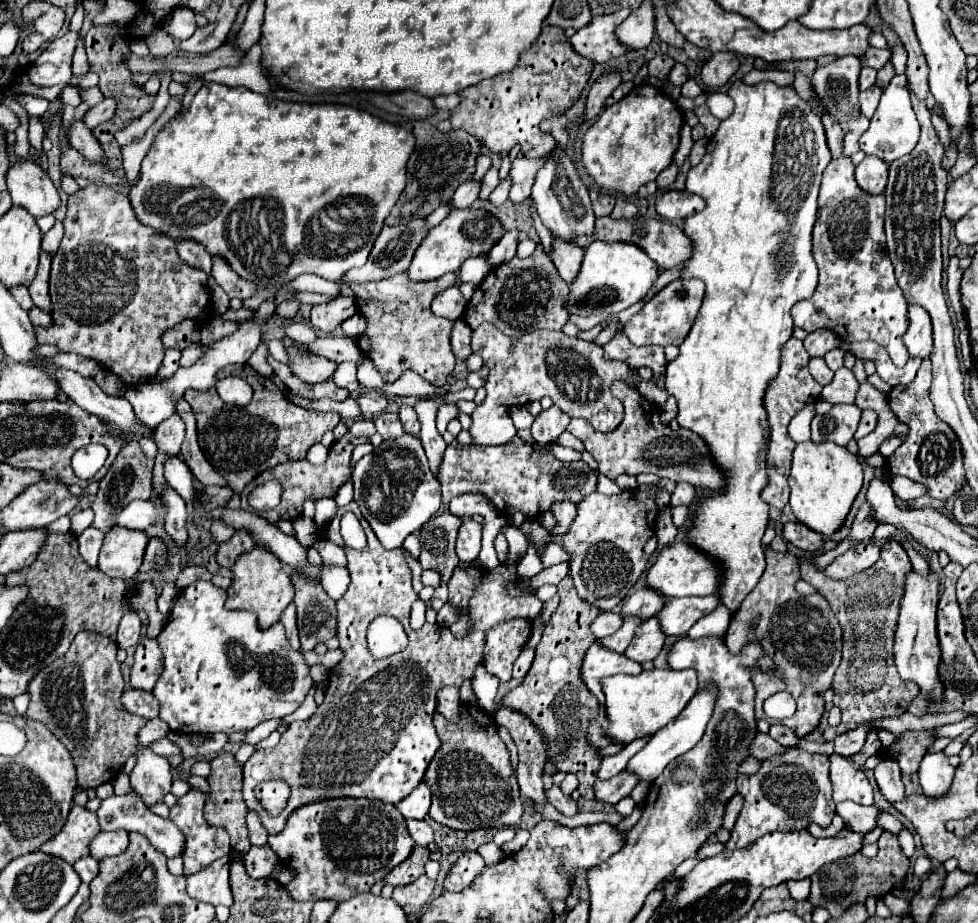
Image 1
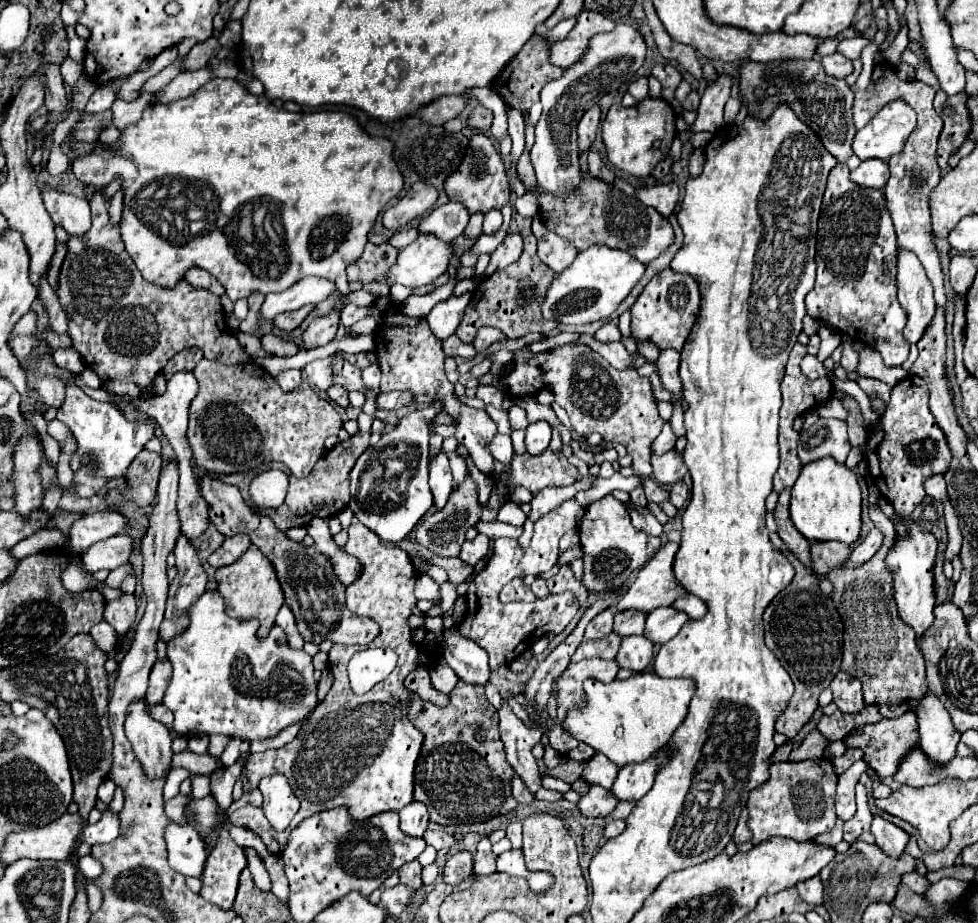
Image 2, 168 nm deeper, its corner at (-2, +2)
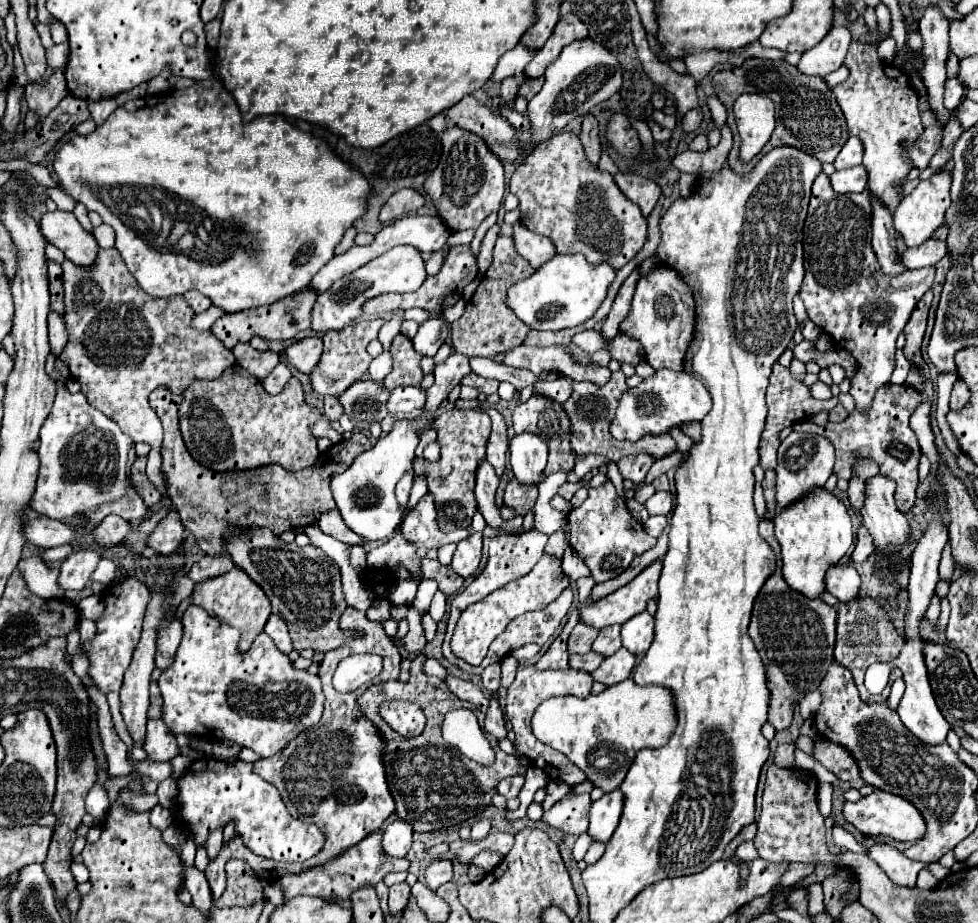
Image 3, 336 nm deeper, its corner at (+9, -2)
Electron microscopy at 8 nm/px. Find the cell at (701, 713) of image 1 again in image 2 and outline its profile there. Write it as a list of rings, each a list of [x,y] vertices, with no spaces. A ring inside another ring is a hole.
[[[665,745],[663,749],[659,749],[653,757],[649,757],[643,763],[625,765],[619,771],[611,791],[615,793],[615,797],[619,801],[623,801],[623,799],[641,799],[651,789],[655,773],[659,769],[663,769],[663,765],[667,765],[667,761],[671,761],[671,757],[675,753],[677,753],[677,749]]]

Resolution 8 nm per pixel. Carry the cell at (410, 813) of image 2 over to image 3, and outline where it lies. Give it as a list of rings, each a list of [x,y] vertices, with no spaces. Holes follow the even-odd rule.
[[[396,819],[394,823],[386,825],[382,833],[382,849],[386,855],[406,857],[406,853],[410,851],[410,845],[412,845],[412,827],[406,821]]]

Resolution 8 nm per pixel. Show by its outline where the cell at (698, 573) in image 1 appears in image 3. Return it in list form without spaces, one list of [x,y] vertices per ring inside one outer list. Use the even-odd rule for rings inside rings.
[[[656,561],[652,565],[648,565],[648,569],[644,569],[634,581],[630,581],[628,585],[620,587],[618,591],[614,591],[612,595],[608,597],[602,597],[602,599],[592,599],[592,587],[596,585],[592,581],[592,577],[586,577],[582,579],[582,585],[578,587],[578,599],[580,599],[580,621],[586,623],[588,627],[594,627],[594,629],[604,629],[608,625],[622,625],[626,623],[630,617],[642,613],[646,609],[646,603],[648,599],[652,597],[658,597],[658,577],[660,577],[660,571],[662,571],[662,563]]]

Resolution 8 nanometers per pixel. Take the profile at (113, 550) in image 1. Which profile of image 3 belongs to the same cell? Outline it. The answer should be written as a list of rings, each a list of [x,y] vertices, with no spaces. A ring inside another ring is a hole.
[[[78,549],[70,557],[64,559],[60,567],[60,577],[58,585],[68,591],[68,589],[84,589],[90,581],[92,571],[96,569],[100,561],[100,553],[96,549]]]

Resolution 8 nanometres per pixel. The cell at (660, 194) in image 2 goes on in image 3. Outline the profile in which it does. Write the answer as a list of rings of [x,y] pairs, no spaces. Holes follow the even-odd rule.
[[[616,173],[614,181],[620,187],[620,191],[640,207],[642,215],[648,217],[660,197],[658,183],[648,177],[632,175],[632,173]]]

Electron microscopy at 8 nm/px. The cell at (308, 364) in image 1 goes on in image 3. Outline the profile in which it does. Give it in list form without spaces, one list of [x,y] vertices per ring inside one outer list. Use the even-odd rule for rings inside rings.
[[[356,381],[340,395],[344,413],[354,423],[356,431],[368,431],[372,423],[380,423],[386,415],[390,391],[374,381]]]

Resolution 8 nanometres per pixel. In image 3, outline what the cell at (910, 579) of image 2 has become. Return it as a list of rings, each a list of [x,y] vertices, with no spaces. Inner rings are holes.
[[[874,475],[866,481],[866,499],[860,515],[864,527],[874,537],[878,555],[894,549],[898,543],[904,543],[910,535],[906,515],[896,509],[894,491],[896,483],[890,477]]]

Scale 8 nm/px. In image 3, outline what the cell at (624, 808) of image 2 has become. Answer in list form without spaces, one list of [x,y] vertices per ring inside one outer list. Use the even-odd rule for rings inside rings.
[[[582,833],[582,835],[578,837],[578,841],[576,841],[576,845],[574,845],[574,859],[576,859],[576,861],[582,861],[582,859],[584,859],[590,843],[592,843],[592,839],[590,839],[586,833]]]

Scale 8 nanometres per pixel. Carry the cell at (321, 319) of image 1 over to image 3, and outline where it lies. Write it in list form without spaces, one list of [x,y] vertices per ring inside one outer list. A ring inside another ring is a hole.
[[[306,337],[286,349],[288,363],[294,365],[298,371],[310,375],[318,365],[322,355],[322,339],[320,337]]]

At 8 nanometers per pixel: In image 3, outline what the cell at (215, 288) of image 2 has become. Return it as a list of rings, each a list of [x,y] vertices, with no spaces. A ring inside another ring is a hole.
[[[188,291],[184,297],[186,297],[188,305],[190,305],[196,313],[202,313],[202,311],[206,311],[206,309],[212,305],[212,301],[210,301],[208,297],[204,297],[202,293],[198,293],[198,291]]]

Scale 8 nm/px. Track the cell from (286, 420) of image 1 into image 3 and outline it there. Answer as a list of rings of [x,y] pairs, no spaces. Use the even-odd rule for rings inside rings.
[[[240,365],[228,367],[214,381],[194,381],[180,403],[180,429],[190,455],[214,471],[242,471],[264,465],[282,465],[288,471],[310,467],[320,451],[310,433],[320,411],[304,401],[296,377],[280,395],[268,395],[262,383]]]

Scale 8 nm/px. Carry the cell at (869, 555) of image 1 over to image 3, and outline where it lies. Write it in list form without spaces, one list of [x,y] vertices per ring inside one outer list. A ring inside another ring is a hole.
[[[860,525],[858,529],[858,537],[856,537],[856,549],[852,553],[852,561],[854,563],[864,563],[874,551],[874,539],[868,533],[868,529],[864,529],[864,525]]]

